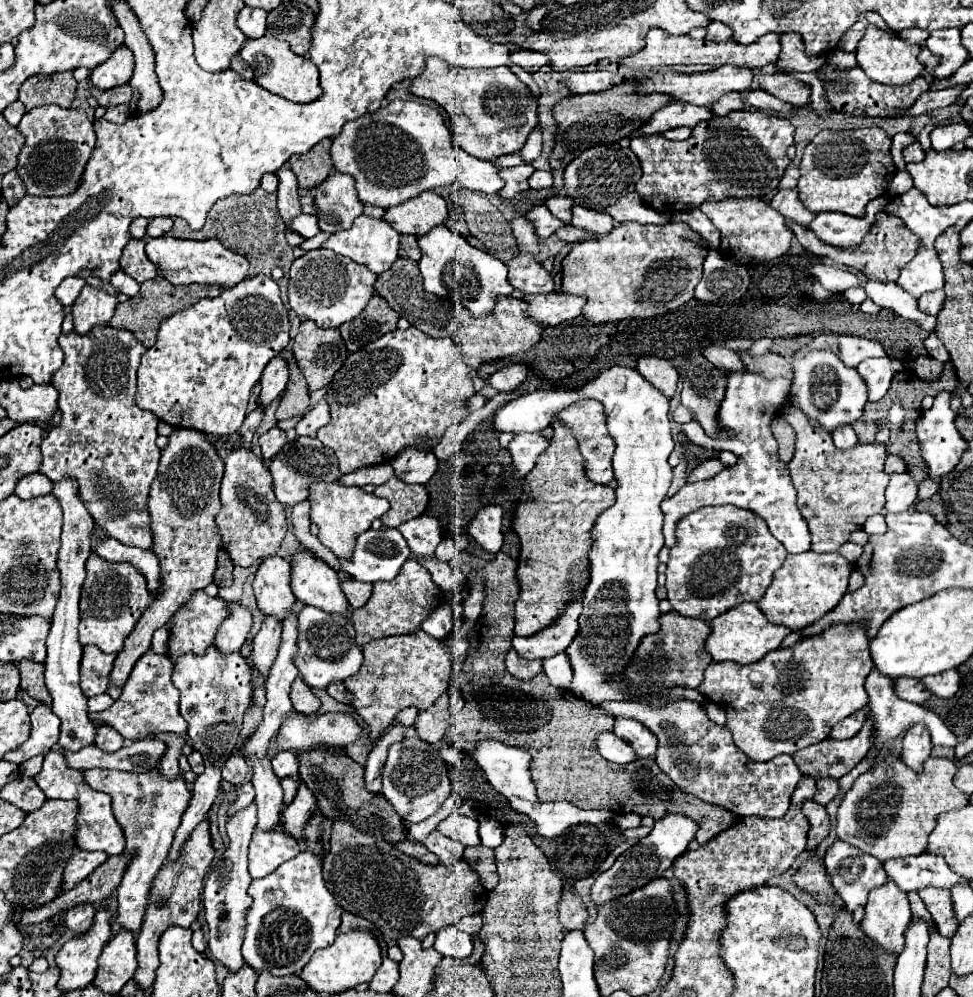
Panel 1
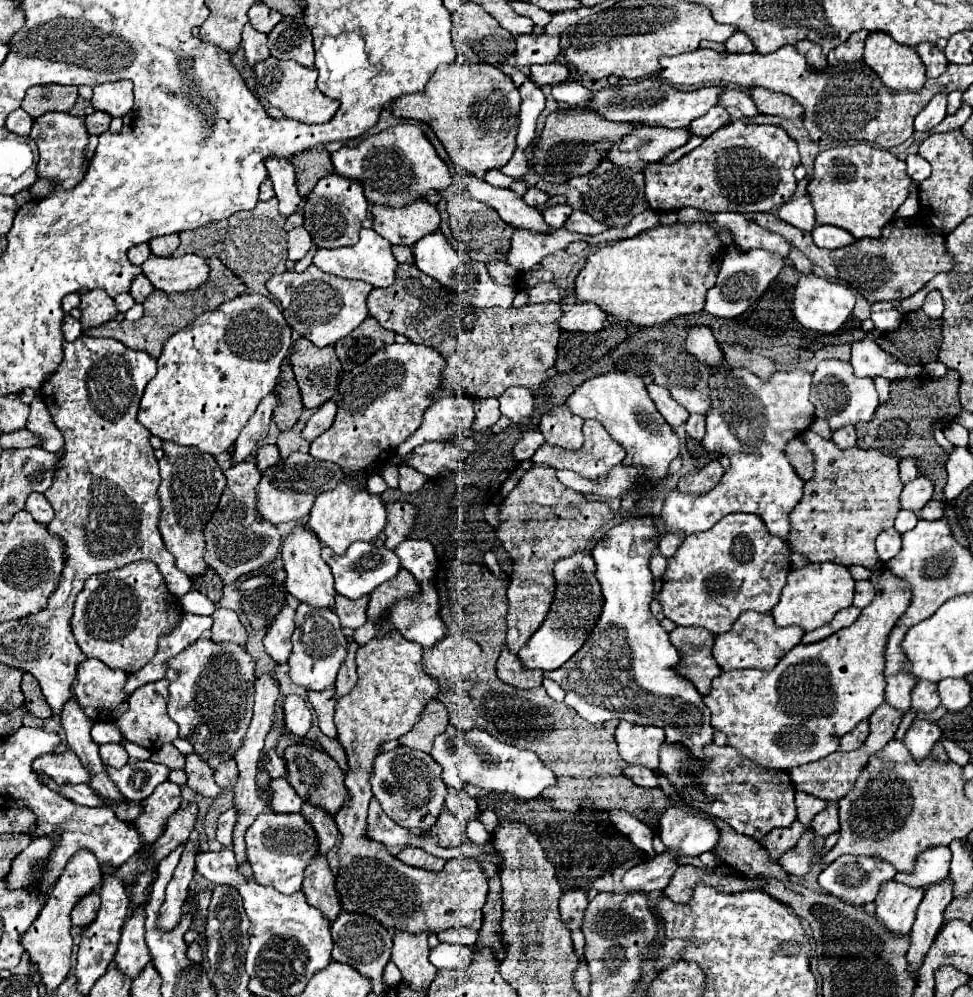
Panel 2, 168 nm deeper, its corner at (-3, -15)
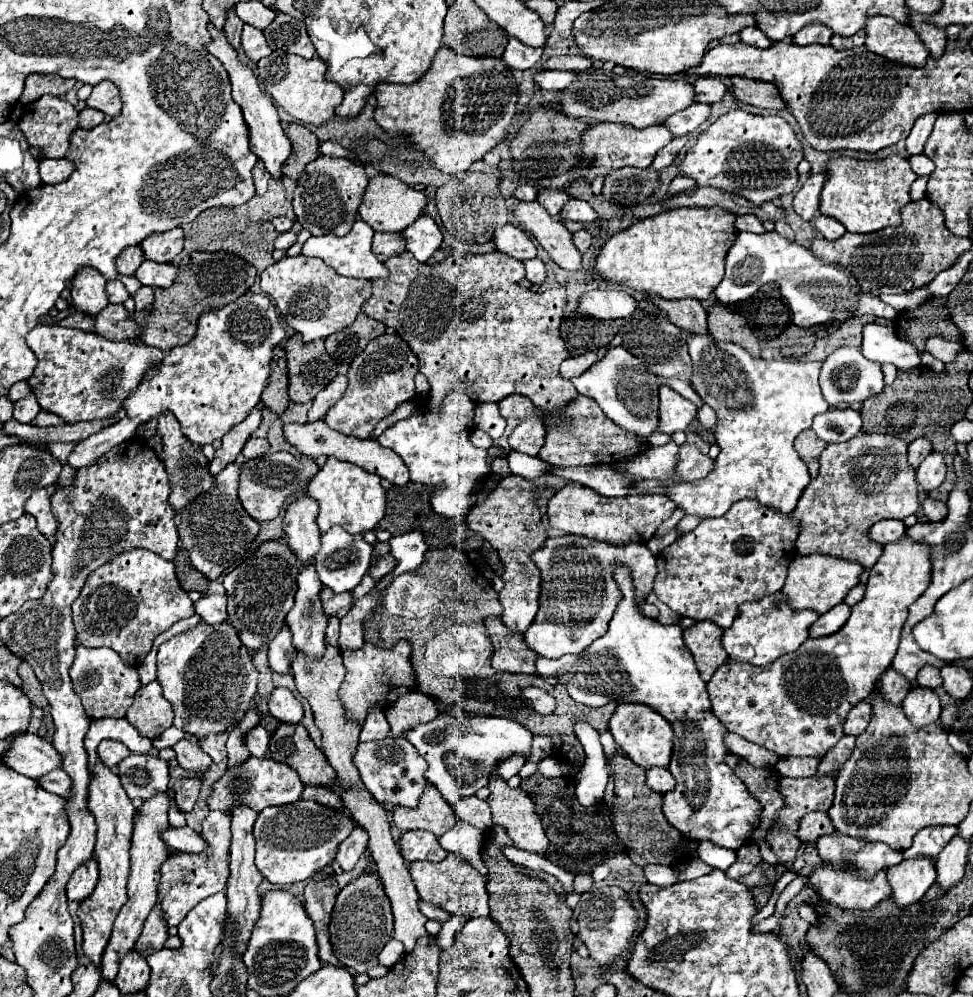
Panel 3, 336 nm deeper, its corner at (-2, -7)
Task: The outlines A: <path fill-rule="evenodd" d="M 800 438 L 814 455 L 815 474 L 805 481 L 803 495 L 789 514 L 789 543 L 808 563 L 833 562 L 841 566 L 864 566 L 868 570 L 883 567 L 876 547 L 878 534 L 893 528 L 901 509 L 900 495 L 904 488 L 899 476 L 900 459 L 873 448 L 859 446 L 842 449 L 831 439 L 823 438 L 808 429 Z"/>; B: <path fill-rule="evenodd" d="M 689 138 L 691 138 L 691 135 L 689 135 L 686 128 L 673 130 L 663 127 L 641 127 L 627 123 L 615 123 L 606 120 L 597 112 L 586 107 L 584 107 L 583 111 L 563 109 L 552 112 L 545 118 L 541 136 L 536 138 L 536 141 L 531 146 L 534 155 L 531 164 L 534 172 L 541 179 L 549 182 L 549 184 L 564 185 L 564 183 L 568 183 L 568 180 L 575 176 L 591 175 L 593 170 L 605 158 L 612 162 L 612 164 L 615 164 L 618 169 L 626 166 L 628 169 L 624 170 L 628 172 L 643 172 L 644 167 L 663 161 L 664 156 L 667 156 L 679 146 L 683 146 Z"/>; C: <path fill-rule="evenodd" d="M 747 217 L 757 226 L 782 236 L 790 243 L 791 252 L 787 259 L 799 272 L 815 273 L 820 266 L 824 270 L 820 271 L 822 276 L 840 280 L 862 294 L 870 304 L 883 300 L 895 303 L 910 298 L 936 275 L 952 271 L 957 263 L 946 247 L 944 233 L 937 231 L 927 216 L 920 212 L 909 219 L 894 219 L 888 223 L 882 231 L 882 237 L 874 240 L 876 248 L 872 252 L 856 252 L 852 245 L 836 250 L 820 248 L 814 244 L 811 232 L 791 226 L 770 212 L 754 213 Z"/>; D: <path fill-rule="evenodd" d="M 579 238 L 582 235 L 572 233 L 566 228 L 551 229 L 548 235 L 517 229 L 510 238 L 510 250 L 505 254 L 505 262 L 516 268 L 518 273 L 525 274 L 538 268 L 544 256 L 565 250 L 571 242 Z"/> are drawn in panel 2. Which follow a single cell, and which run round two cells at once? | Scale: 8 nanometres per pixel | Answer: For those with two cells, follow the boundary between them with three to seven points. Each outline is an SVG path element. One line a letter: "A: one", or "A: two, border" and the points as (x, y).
A: one
B: two, border (633, 125), (607, 151), (606, 157)
C: two, border (790, 243), (795, 245), (816, 268)
D: one

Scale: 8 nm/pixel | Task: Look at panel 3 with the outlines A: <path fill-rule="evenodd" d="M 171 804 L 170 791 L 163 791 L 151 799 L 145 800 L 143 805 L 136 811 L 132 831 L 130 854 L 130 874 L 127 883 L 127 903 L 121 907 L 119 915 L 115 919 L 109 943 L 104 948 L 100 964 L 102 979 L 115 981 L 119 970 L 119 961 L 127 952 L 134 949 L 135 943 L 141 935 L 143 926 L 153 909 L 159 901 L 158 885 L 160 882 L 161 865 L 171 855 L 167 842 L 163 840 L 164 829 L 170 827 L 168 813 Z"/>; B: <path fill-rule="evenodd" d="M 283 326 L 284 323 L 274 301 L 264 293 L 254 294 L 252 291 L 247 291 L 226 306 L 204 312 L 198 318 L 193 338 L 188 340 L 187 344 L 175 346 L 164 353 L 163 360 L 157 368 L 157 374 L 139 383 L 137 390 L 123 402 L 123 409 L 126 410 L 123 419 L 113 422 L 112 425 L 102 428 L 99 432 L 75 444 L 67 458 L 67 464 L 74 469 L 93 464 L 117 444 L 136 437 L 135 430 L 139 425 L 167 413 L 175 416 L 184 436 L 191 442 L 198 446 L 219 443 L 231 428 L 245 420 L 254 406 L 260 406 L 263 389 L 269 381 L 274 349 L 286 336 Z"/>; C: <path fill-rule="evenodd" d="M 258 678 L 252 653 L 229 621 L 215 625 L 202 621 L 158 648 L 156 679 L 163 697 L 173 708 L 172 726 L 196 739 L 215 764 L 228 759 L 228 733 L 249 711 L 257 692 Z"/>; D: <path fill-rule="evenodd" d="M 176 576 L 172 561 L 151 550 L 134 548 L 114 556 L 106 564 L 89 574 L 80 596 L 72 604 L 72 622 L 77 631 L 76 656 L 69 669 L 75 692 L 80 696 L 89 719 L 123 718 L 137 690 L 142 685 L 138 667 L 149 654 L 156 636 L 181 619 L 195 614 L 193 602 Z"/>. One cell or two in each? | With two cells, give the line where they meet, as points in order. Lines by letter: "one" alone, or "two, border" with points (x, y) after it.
A: one
B: one
C: two, border (227, 733), (211, 734), (197, 740)
D: two, border (77, 644), (87, 647), (105, 646), (113, 649), (127, 664), (137, 669)

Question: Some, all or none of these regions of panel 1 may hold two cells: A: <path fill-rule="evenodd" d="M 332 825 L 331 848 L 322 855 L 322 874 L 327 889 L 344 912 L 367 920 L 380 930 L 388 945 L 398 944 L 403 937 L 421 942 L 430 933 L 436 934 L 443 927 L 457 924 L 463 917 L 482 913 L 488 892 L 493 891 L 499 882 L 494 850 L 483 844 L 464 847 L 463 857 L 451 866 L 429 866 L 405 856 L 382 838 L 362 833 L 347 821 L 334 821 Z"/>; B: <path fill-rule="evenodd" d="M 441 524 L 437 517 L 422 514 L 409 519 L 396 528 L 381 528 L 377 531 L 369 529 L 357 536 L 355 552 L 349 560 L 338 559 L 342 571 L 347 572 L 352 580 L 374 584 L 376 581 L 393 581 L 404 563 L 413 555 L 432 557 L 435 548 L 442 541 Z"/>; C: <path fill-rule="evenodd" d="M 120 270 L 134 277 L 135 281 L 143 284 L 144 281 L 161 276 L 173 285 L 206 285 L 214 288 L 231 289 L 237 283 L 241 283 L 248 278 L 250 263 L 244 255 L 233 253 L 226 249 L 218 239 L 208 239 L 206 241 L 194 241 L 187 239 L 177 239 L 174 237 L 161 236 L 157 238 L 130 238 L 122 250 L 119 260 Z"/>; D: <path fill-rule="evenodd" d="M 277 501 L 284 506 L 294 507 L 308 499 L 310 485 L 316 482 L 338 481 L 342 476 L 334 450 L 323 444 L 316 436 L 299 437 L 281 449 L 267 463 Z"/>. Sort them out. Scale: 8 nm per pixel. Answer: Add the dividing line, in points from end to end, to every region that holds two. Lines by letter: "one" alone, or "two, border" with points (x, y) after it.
A: two, border (462, 857), (476, 874), (478, 882), (487, 892)
B: two, border (395, 528), (403, 537), (412, 555)
C: two, border (147, 239), (144, 244), (144, 250), (147, 258), (155, 267), (157, 275)
D: one

